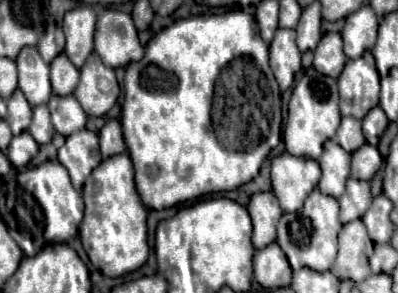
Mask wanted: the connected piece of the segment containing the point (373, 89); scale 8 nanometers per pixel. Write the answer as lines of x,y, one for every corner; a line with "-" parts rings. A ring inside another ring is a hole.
366,51
360,59
346,63
346,69
338,77
338,91
342,115
362,119
372,107
378,105
380,77
370,51

